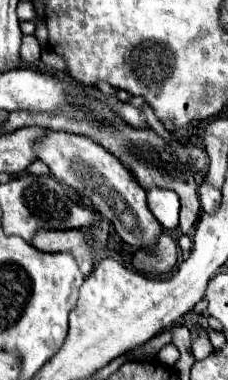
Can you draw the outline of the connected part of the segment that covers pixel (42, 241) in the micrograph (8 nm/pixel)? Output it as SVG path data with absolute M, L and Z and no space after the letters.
M81 229L39 231L33 237L31 245L45 253L57 253L57 251L71 253L77 259L77 263L85 275L89 275L93 269L95 245L93 245L93 239L87 233L83 233Z

